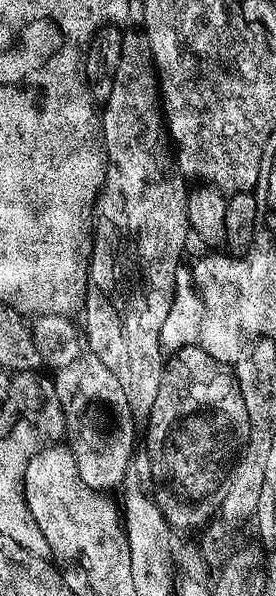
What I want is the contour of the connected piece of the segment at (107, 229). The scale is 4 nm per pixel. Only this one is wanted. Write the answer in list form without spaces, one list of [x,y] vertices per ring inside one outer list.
[[[125,30],[122,34],[122,53],[118,65],[112,74],[112,84],[108,90],[108,96],[102,101],[102,110],[98,115],[98,130],[100,138],[104,140],[104,158],[106,166],[104,168],[104,187],[100,190],[100,195],[96,199],[96,209],[94,212],[94,234],[90,239],[90,262],[88,265],[88,292],[82,301],[82,330],[86,340],[86,347],[89,352],[97,355],[98,359],[106,365],[110,372],[118,377],[119,384],[122,385],[123,392],[126,393],[126,401],[129,408],[134,413],[141,413],[151,410],[154,405],[154,397],[158,397],[158,385],[162,385],[162,373],[166,356],[164,350],[158,345],[158,336],[162,333],[162,325],[166,322],[166,316],[170,314],[170,305],[174,305],[176,296],[176,270],[182,266],[180,259],[184,255],[184,246],[190,240],[190,228],[188,225],[188,214],[186,213],[186,201],[190,190],[185,176],[181,175],[180,168],[176,165],[174,148],[170,142],[168,128],[164,121],[162,110],[162,100],[160,89],[156,82],[156,66],[152,64],[152,54],[148,39],[143,30]]]

